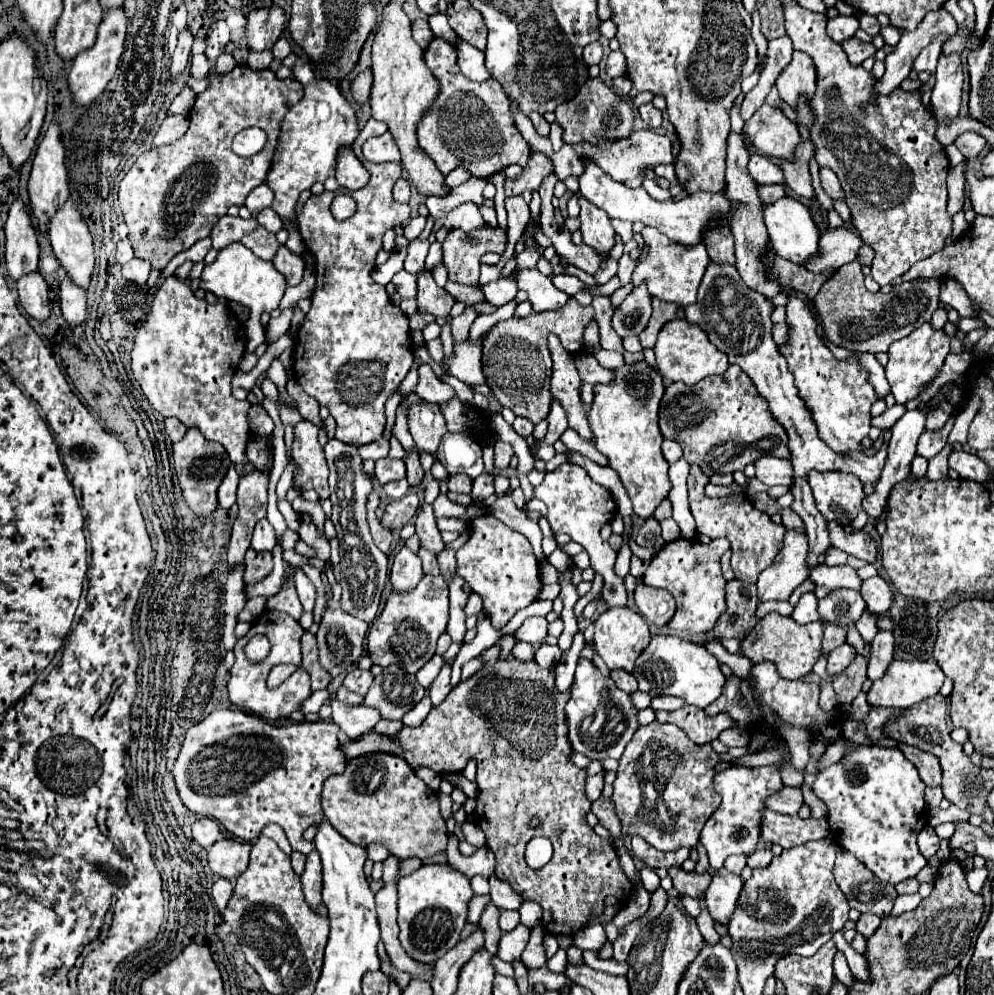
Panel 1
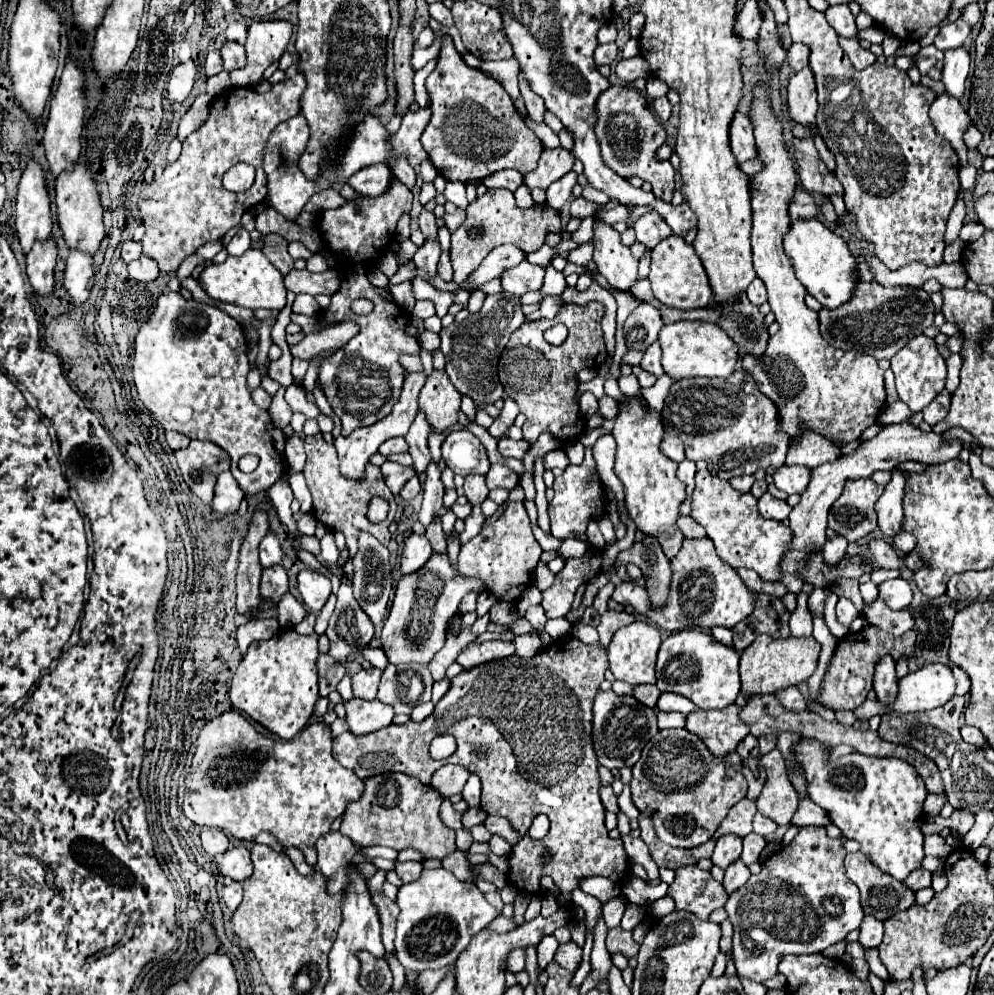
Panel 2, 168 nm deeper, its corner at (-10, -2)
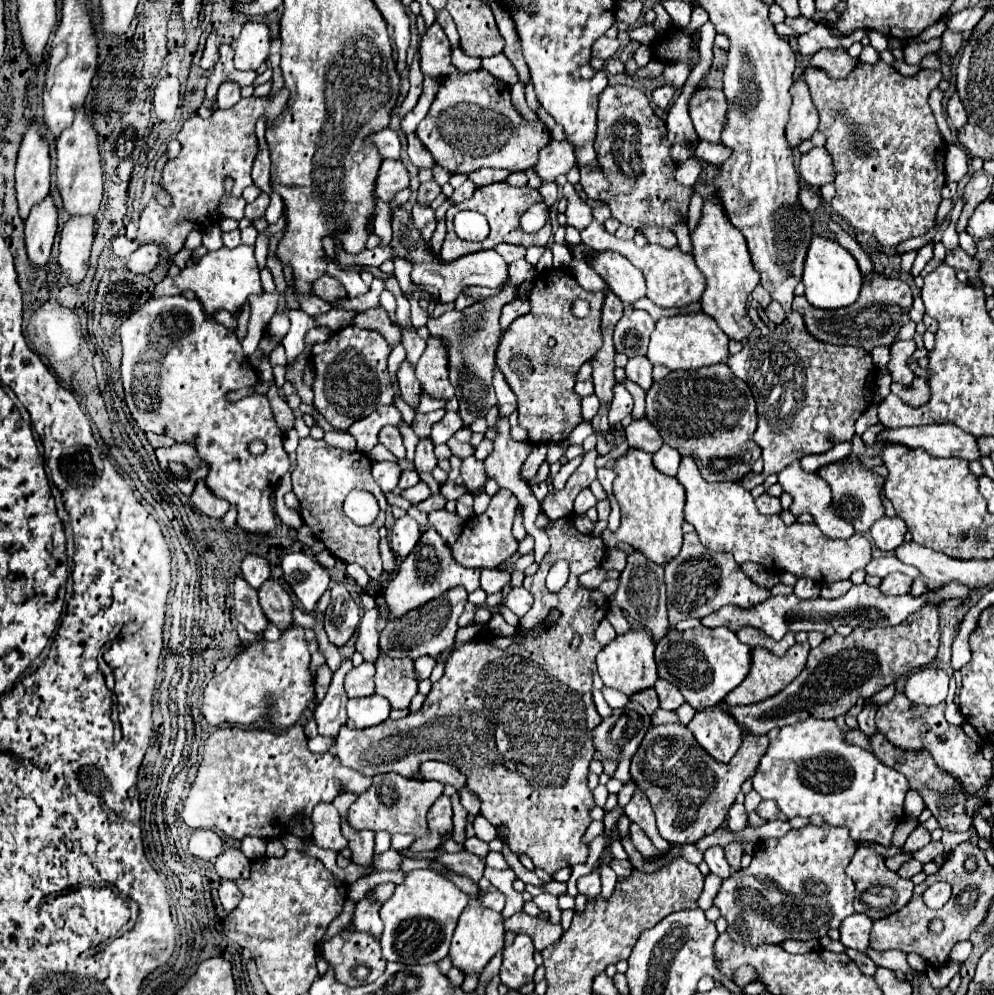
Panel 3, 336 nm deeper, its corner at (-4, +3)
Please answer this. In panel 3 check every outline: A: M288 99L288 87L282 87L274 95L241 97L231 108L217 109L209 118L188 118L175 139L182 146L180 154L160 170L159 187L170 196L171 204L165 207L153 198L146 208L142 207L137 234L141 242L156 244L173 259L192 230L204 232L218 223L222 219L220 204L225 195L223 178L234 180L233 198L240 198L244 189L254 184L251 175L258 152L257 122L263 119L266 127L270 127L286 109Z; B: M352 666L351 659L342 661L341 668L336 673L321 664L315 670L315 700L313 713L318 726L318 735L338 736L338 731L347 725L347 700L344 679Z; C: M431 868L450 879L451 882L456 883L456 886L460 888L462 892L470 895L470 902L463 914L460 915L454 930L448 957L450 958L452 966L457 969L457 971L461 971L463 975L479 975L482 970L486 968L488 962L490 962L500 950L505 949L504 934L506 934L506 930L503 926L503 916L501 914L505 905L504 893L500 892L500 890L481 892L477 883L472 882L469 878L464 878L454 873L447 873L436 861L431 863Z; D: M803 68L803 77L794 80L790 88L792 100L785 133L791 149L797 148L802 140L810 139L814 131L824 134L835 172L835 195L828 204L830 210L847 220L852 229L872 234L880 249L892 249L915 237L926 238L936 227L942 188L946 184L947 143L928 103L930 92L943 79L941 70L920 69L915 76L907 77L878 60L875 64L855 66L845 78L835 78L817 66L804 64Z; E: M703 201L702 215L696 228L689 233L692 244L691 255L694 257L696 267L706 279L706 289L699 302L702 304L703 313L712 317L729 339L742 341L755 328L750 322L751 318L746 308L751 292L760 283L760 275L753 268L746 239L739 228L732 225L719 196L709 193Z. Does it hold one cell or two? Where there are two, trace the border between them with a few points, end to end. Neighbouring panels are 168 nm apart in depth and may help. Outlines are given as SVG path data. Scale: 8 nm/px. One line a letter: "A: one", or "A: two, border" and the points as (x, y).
A: one
B: two, border (333, 673), (323, 697), (317, 702)
C: two, border (481, 892), (477, 897), (479, 902), (484, 907), (491, 908), (500, 913)
D: two, border (803, 78), (808, 88), (810, 99), (817, 111), (817, 130)
E: one

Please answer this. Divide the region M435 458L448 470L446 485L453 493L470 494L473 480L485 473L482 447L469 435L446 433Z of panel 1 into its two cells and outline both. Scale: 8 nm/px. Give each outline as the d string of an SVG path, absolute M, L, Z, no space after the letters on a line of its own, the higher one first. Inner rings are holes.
M446 433L435 458L446 467L449 475L466 474L474 480L485 473L482 447L469 435Z
M466 474L449 475L446 480L448 489L453 493L471 493L473 480Z

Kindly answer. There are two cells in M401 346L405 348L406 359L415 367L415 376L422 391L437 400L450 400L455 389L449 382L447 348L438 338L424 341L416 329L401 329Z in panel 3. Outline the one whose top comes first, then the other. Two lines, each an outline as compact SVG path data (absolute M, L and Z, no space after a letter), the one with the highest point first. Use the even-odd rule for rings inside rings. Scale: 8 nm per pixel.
M401 329L401 346L405 348L406 359L411 366L416 367L420 357L426 350L427 341L424 341L418 336L416 329Z
M438 338L427 340L426 350L415 367L415 376L422 391L437 400L450 400L455 389L449 382L447 348Z

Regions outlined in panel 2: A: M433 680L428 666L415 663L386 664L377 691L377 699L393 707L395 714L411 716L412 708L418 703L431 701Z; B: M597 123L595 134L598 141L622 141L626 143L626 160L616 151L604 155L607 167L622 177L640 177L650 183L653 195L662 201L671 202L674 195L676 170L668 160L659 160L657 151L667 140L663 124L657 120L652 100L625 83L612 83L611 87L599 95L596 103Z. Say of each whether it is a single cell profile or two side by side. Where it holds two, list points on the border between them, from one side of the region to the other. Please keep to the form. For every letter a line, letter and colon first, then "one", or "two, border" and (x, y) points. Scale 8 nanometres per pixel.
A: one
B: one

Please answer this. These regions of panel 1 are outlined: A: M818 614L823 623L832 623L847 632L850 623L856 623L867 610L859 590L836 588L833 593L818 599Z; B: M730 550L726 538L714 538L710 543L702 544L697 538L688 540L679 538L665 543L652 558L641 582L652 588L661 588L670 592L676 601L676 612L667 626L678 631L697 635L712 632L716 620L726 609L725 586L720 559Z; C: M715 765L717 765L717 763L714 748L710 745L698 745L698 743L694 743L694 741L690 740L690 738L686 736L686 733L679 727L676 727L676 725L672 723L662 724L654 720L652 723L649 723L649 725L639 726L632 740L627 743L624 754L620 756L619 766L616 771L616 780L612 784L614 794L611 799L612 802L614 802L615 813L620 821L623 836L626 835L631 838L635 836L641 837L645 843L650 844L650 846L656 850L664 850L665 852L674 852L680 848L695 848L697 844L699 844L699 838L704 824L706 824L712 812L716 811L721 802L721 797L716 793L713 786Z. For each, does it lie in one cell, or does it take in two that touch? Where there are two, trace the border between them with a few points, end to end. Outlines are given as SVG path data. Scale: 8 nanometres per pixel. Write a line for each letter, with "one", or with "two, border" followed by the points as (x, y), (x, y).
A: one
B: one
C: one

